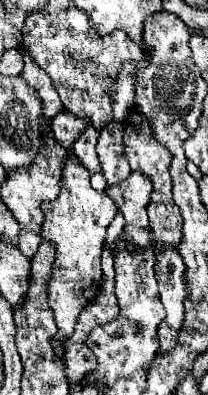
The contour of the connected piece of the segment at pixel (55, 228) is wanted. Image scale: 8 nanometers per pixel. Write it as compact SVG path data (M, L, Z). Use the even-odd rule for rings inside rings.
M70 158L68 168L64 168L64 184L60 196L54 202L44 202L40 206L44 212L42 238L46 238L56 250L52 274L48 278L48 302L58 328L56 336L52 338L52 348L58 358L64 358L64 340L72 336L80 310L92 302L102 288L100 256L104 252L106 228L118 210L104 192L96 192L90 186L90 174L84 172L84 168L76 168Z

